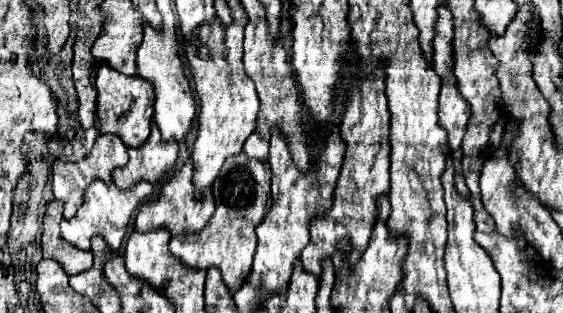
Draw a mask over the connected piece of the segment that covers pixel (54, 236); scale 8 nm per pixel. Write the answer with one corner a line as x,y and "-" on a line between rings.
52,201
46,209
42,231
42,255
46,259
56,259
68,275
76,275
92,267
92,251
82,251
62,239
62,209
62,201

